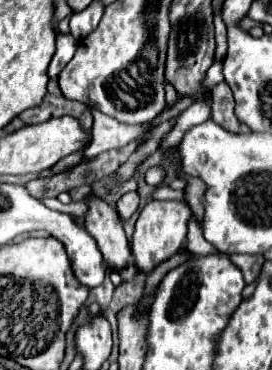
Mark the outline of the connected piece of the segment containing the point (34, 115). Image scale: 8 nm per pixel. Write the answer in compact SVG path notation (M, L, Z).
M51 78L49 80L49 86L47 86L47 96L43 98L43 102L35 108L29 108L25 112L19 114L19 118L25 122L25 124L39 124L39 122L47 122L49 118L59 118L59 116L71 116L71 118L77 118L83 132L91 132L91 126L93 126L93 118L91 118L91 112L87 110L87 106L83 102L77 102L77 100L69 100L63 96L59 84L57 84L57 78Z

